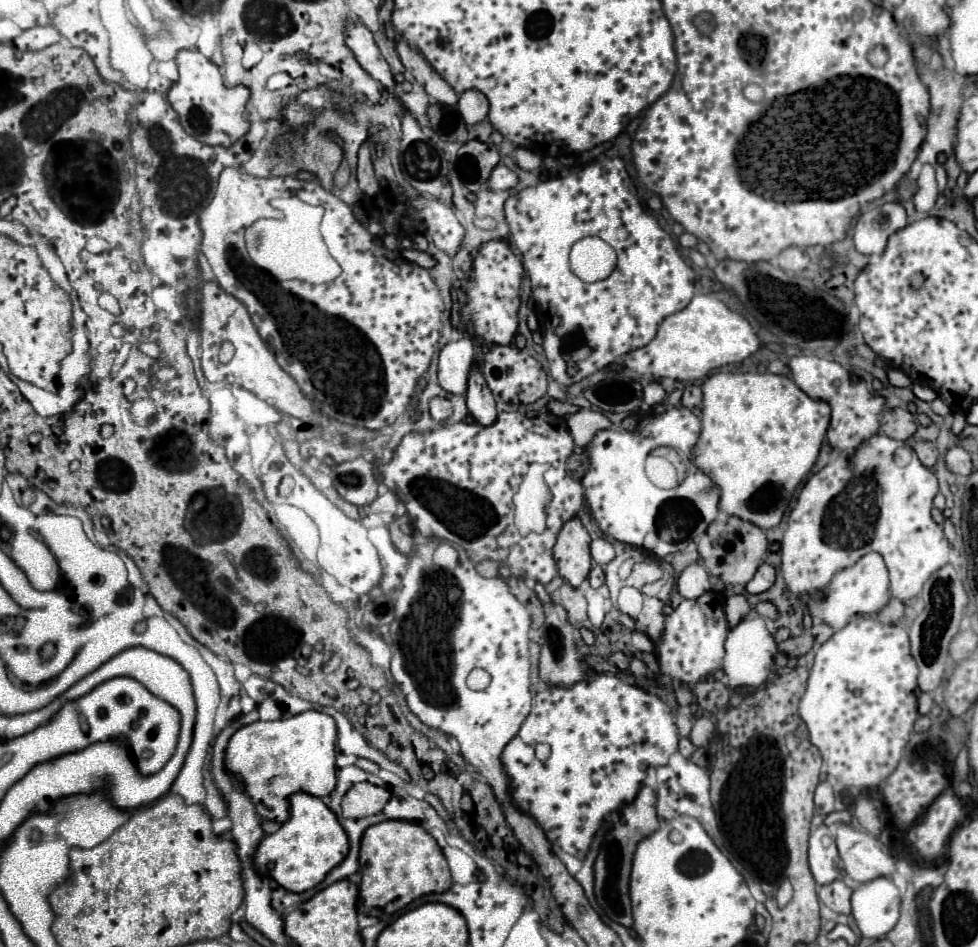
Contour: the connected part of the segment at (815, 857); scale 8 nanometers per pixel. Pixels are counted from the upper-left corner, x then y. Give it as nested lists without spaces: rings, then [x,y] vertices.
[[[820,825],[812,835],[810,835],[810,841],[808,841],[808,863],[810,863],[810,871],[816,879],[818,885],[828,885],[832,881],[836,881],[840,877],[840,869],[836,867],[838,863],[838,849],[836,849],[836,841],[830,833],[830,829],[826,825]]]

